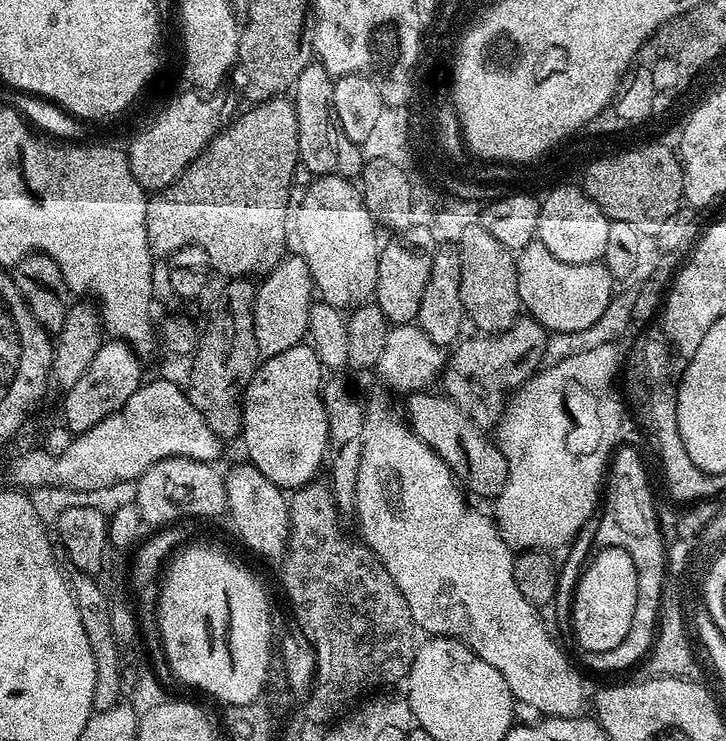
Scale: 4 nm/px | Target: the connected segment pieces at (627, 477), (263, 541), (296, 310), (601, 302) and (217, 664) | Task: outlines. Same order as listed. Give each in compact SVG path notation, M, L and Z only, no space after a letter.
M623 446L615 449L610 460L610 467L606 472L606 491L603 493L602 507L599 509L595 524L597 545L615 546L626 550L626 554L630 554L630 559L634 562L634 570L638 570L636 579L638 602L634 606L634 622L630 622L630 634L626 634L626 638L622 638L622 642L618 646L614 646L614 650L590 652L587 653L586 659L588 659L589 666L596 672L624 672L627 668L634 667L639 660L641 663L652 650L652 642L656 639L656 626L660 623L660 599L663 597L668 571L666 541L664 542L664 536L660 533L660 520L656 517L656 500L652 497L652 484L648 481L648 468L644 465L638 449L623 448Z
M251 462L236 464L229 472L223 473L224 489L226 490L227 509L234 513L230 524L239 524L234 531L245 549L260 549L268 557L280 553L288 546L288 527L290 518L288 517L289 497L285 489L274 486L262 470L258 470Z
M291 256L281 260L277 268L267 273L256 289L256 301L252 311L254 338L258 342L261 357L264 358L282 354L282 350L290 350L308 335L308 319L314 303L312 275L303 256Z
M539 238L530 242L522 251L515 253L518 270L518 298L523 311L537 320L549 333L586 330L602 318L602 310L611 302L618 281L610 274L603 262L571 264L554 258Z
M203 549L177 552L160 577L156 621L168 665L181 685L189 684L222 704L227 700L244 701L255 696L264 678L264 668L267 668L267 608L260 587L240 568L236 569L236 565L228 564L224 557Z

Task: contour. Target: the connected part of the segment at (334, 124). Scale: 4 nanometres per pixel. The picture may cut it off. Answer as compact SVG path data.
M313 62L298 74L290 92L290 99L298 118L298 154L300 164L313 177L342 176L356 178L361 175L365 157L361 145L351 141L343 133L334 110L334 77L319 62Z

